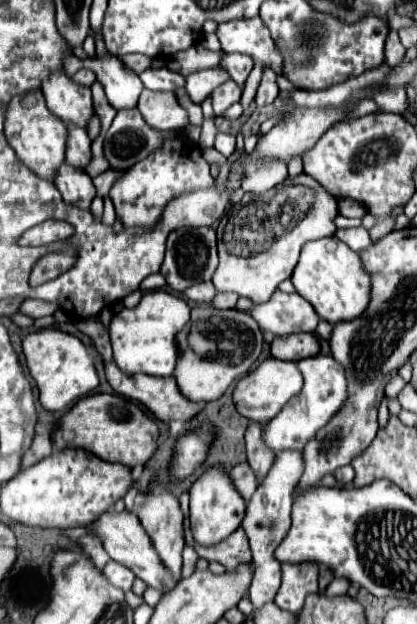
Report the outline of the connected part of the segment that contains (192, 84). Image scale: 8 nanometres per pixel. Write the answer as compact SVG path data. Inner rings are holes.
M217 66L217 68L209 68L209 70L195 72L195 74L187 76L185 90L191 96L191 100L199 104L199 102L203 102L205 96L211 94L211 90L215 90L217 86L221 86L227 80L229 80L227 70L223 70L221 66Z

